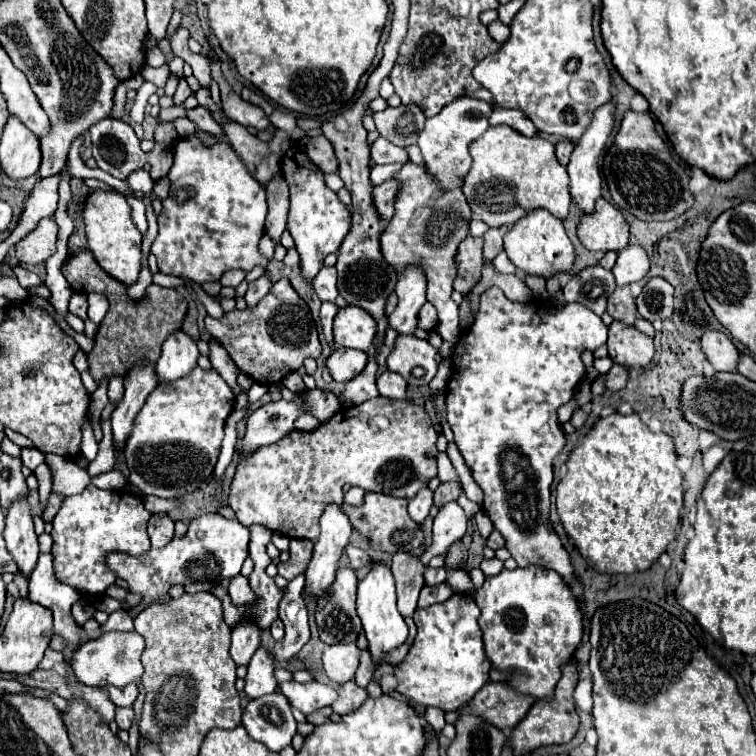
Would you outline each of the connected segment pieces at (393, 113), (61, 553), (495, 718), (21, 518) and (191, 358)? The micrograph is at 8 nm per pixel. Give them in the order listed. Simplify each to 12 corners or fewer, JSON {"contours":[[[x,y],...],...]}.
{"contours":[[[418,106],[374,114],[380,136],[396,146],[416,144],[424,114]],[[88,484],[52,522],[58,580],[90,596],[146,554],[142,498]],[[488,682],[468,712],[504,730],[526,716],[532,698]],[[26,498],[8,510],[8,552],[28,576],[40,550]],[[174,332],[156,362],[160,382],[188,376],[200,352],[186,332]]]}

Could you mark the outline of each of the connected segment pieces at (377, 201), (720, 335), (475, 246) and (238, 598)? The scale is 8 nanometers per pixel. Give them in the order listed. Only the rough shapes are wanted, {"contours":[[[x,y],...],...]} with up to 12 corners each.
{"contours":[[[386,180],[372,190],[372,204],[380,220],[390,220],[396,180]],[[706,332],[700,344],[720,372],[736,372],[740,352],[724,332]],[[468,236],[456,254],[454,290],[468,294],[482,278],[482,238]],[[242,574],[230,580],[228,592],[236,606],[256,600]]]}

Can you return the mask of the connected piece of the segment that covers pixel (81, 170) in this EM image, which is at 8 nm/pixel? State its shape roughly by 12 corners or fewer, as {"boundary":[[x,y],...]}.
{"boundary":[[84,136],[74,138],[68,154],[72,176],[94,178],[78,154]]}

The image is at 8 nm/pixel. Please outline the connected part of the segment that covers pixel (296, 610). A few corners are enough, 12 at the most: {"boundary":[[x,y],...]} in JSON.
{"boundary":[[280,600],[286,634],[270,652],[290,660],[310,640],[304,600]]}

